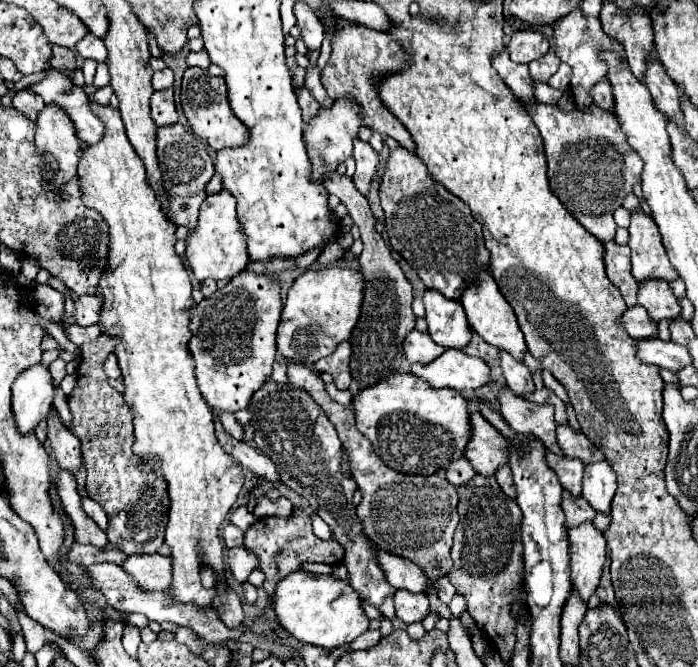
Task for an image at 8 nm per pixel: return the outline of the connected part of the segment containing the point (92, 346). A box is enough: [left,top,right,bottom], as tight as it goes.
[68,334,170,554]

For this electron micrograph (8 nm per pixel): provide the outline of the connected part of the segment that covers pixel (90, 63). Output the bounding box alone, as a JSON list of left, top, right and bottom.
[81,59,97,86]

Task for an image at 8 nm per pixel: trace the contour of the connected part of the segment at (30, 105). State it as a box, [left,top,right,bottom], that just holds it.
[12,88,44,122]

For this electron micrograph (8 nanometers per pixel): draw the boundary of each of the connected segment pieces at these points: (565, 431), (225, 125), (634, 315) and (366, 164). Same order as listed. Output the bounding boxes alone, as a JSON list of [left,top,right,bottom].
[[556,426,604,464],[180,68,250,152],[624,306,658,340],[352,140,378,196]]

